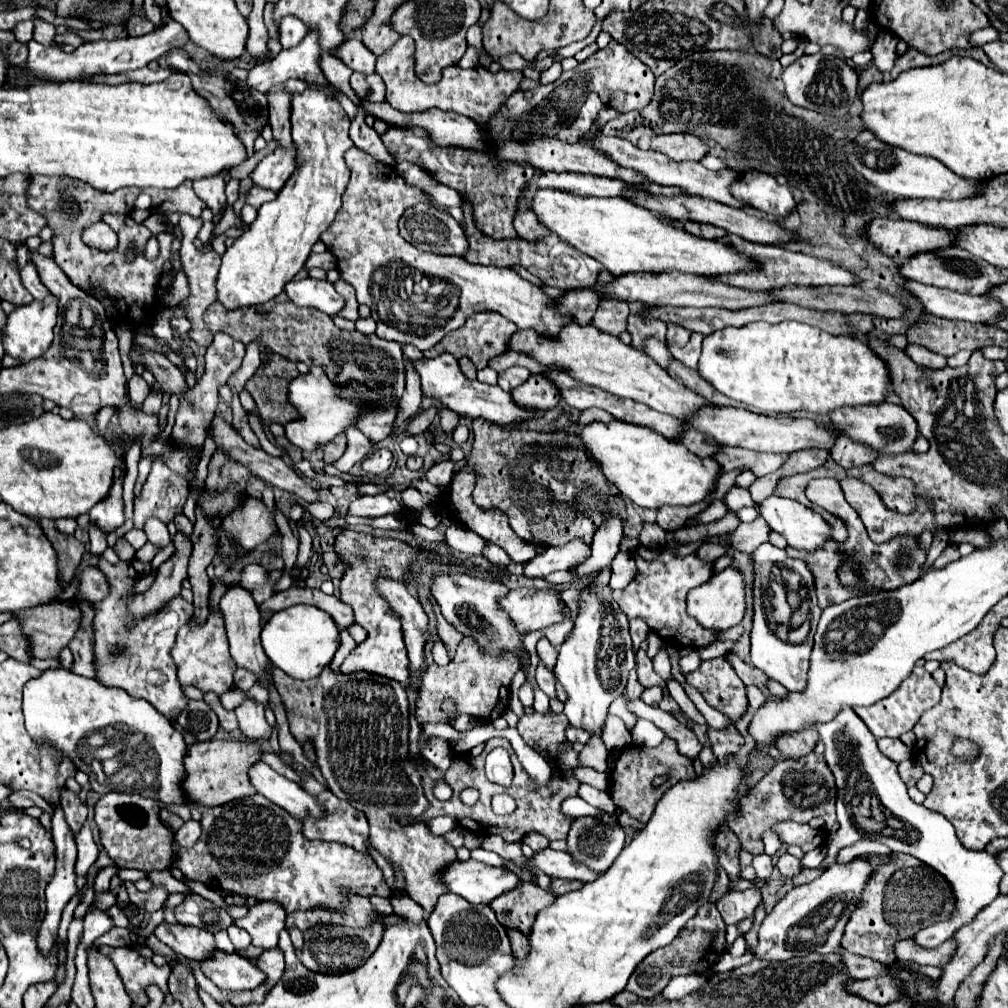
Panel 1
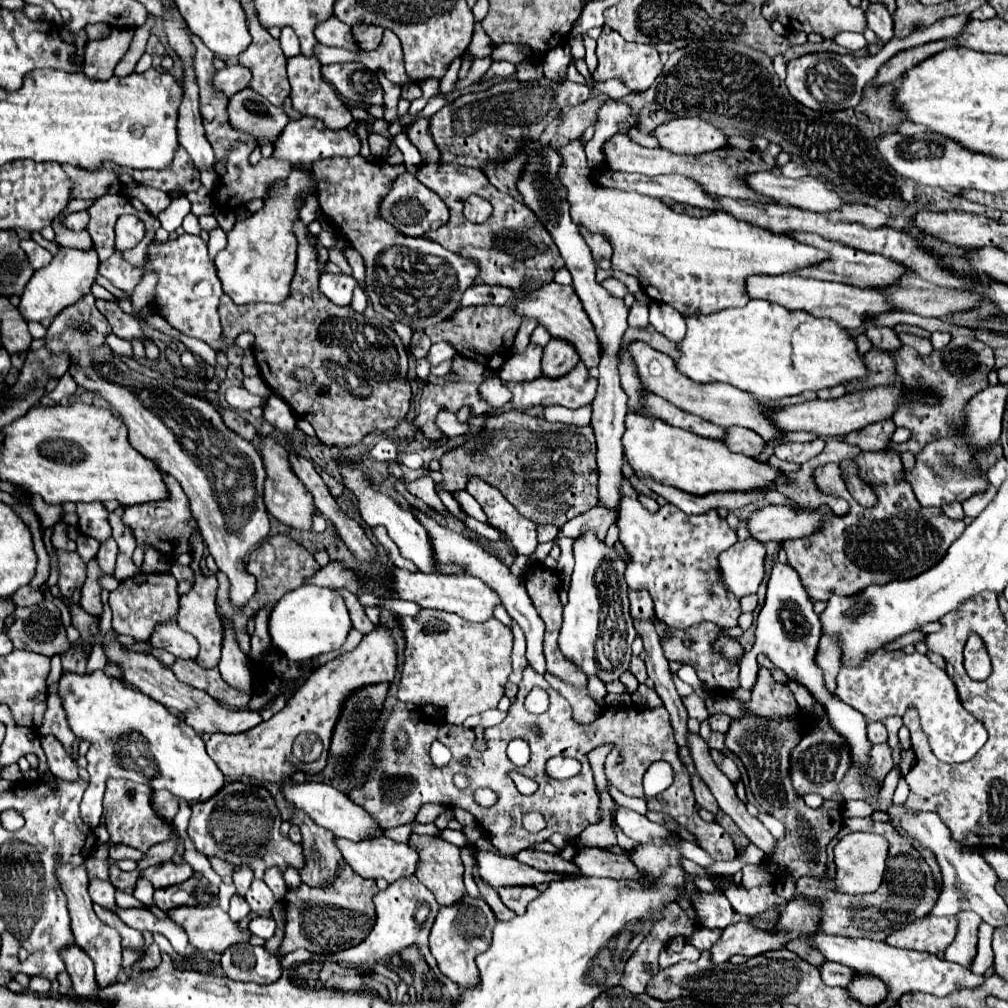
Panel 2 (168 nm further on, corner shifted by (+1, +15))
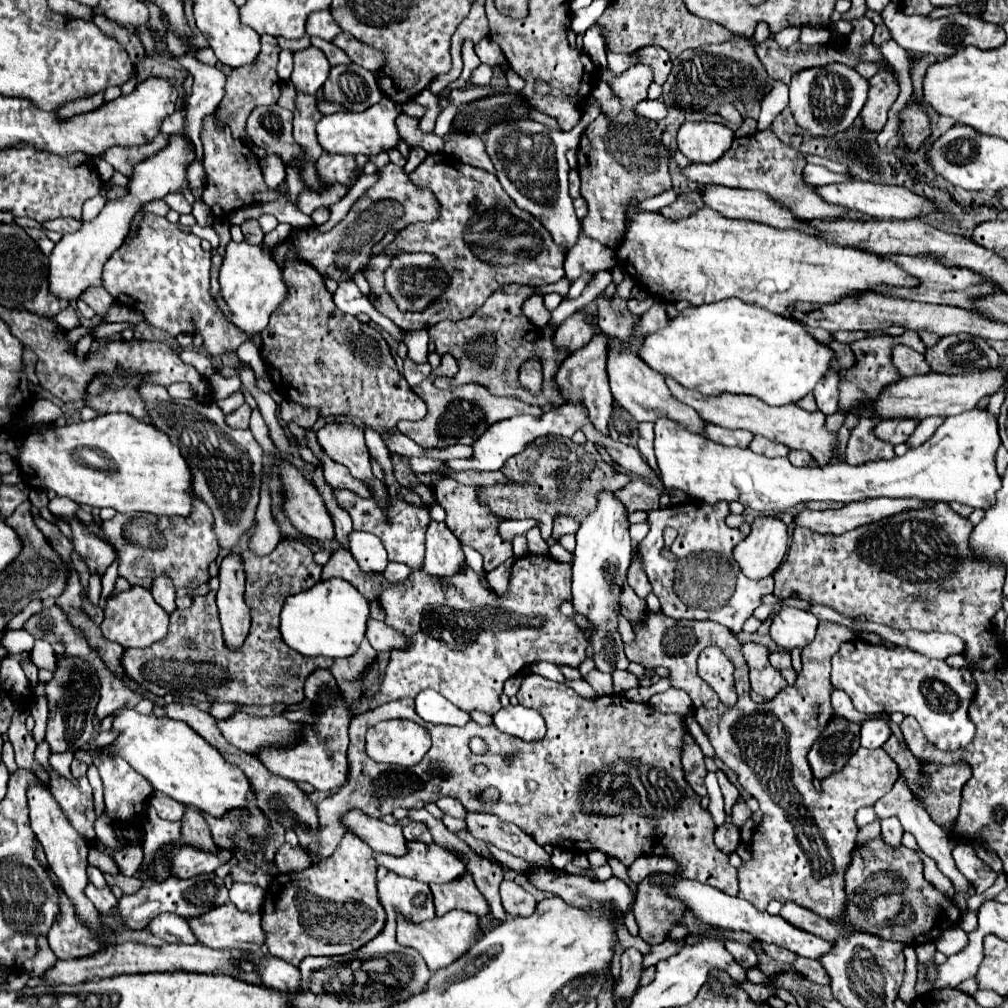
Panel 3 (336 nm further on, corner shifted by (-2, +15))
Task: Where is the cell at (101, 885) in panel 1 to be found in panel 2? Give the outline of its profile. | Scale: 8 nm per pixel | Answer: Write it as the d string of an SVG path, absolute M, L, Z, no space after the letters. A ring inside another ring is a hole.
M114 845L110 849L110 859L112 861L122 861L122 859L134 859L134 861L140 861L144 857L142 851L134 849L134 847L124 847L124 845Z

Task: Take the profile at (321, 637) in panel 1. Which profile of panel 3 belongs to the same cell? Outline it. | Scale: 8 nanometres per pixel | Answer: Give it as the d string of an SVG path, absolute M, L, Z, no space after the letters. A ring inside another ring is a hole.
M333 577L315 583L299 595L287 597L281 611L281 635L285 643L307 657L351 657L365 639L369 619L369 599L365 599L351 583Z

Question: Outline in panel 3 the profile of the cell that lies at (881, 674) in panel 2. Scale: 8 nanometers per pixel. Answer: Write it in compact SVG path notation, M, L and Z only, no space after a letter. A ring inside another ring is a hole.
M863 639L847 641L833 657L833 671L831 671L831 683L839 689L843 689L857 711L861 713L895 713L901 711L903 715L913 715L927 739L945 751L955 751L957 747L967 745L971 737L975 737L975 725L971 725L971 719L967 715L967 709L975 697L975 679L971 669L955 669L949 667L945 661L929 659L921 653L915 653L907 647L883 647L883 645L869 645Z

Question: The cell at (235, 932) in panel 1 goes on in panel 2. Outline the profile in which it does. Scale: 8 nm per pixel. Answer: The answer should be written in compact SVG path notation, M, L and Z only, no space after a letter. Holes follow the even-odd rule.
M234 895L234 897L230 899L230 909L228 909L230 919L238 923L238 921L242 921L244 917L248 917L248 913L250 913L250 907L248 907L246 899L240 897L240 895Z

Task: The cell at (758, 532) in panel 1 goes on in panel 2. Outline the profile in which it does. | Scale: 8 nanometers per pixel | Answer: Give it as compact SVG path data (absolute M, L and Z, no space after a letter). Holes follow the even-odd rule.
M768 505L758 511L752 511L746 519L748 531L754 539L766 543L766 541L786 541L804 537L808 533L814 533L820 527L820 513L818 509L808 513L802 509L802 513L792 513L790 509L784 509L782 505Z

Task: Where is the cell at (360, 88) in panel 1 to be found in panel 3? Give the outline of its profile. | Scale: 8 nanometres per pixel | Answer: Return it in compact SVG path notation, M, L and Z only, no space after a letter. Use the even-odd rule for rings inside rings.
M349 63L331 67L323 85L323 97L325 101L339 103L349 111L365 111L367 107L379 103L383 95L375 85L375 73Z

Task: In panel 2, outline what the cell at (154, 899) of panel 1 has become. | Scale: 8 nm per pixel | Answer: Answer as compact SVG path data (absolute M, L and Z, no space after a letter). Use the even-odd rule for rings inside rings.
M158 863L158 865L152 865L144 871L140 871L140 877L148 879L154 889L162 889L162 887L170 887L170 885L180 885L184 883L186 879L192 877L192 867L188 863L182 863L182 865L176 865L176 863Z

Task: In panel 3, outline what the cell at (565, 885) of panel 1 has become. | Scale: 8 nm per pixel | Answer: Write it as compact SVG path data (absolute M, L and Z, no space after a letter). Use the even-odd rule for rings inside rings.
M467 811L465 815L467 831L481 841L487 841L515 857L521 857L525 861L549 861L551 857L545 853L543 847L539 847L527 833L523 833L519 827L501 821L499 817L491 813L473 813Z

